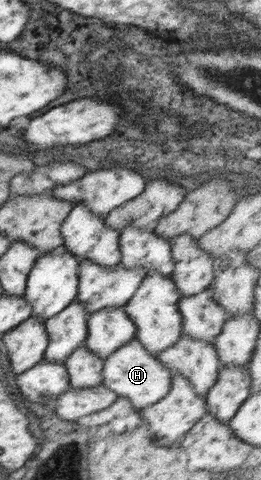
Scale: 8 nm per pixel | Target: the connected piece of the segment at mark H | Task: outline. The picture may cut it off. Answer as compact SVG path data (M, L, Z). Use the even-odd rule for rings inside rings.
M134 338L104 360L102 383L117 396L126 397L134 409L140 412L141 409L161 401L169 393L172 382L170 373L171 371Z

